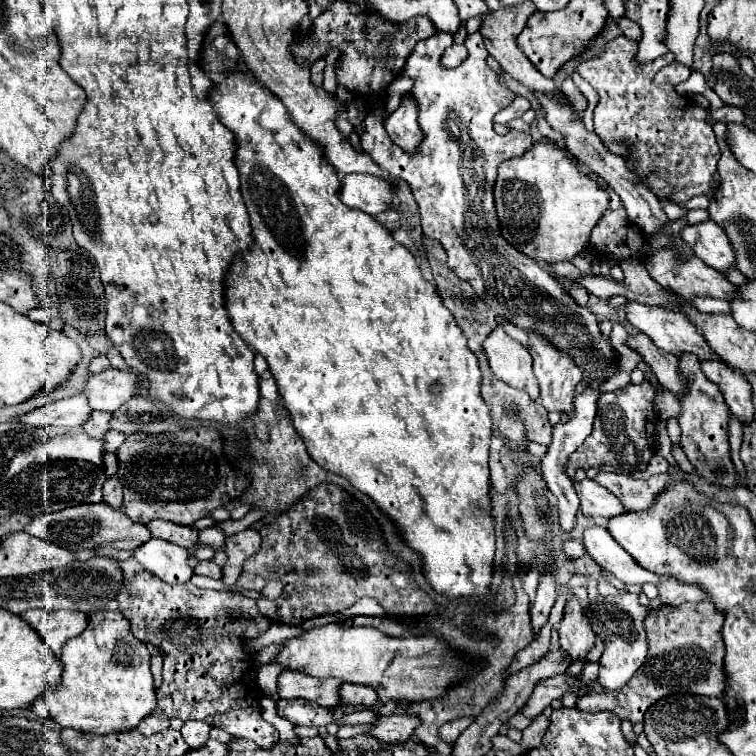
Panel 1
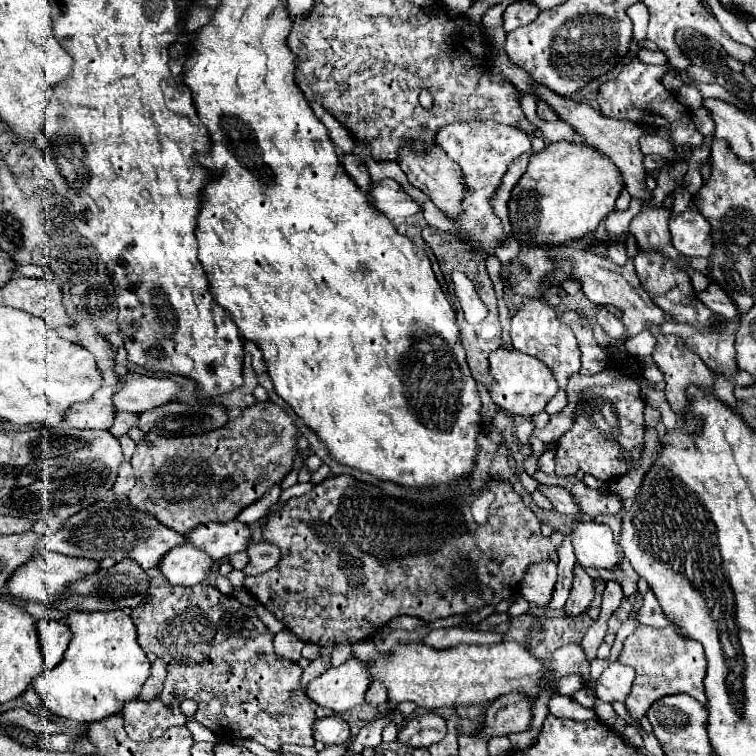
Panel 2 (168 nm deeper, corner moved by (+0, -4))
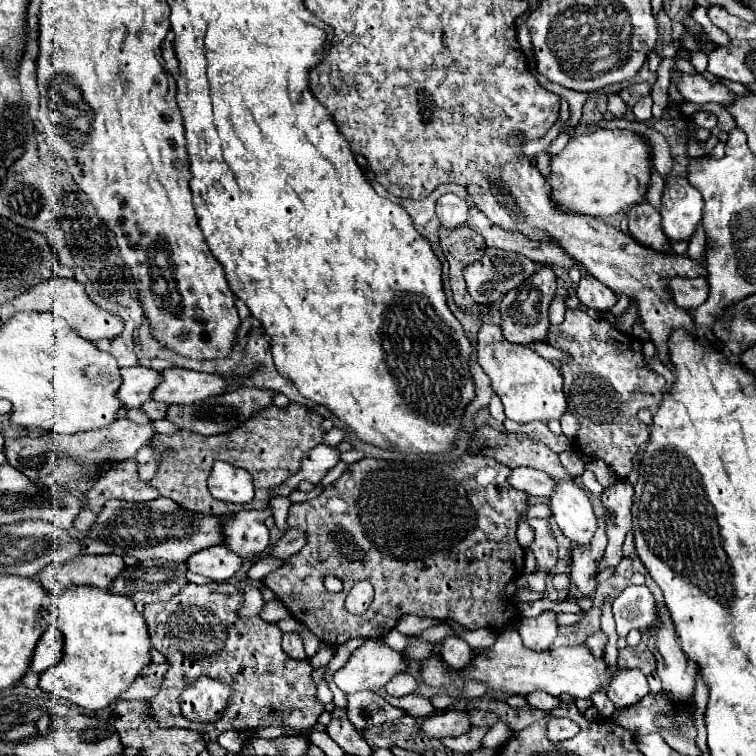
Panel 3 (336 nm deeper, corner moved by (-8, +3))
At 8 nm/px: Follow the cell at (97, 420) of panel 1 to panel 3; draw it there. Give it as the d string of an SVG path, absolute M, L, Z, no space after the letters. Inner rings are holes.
M149 400L149 402L145 402L143 406L141 406L141 410L151 418L151 420L161 420L163 416L165 416L165 404L161 404L161 402L155 402L155 400Z

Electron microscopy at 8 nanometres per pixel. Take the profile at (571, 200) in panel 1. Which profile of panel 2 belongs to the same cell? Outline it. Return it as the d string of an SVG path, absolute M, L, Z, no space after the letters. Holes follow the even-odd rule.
M549 143L541 153L531 155L529 167L511 193L509 215L513 235L525 243L565 243L583 239L615 211L615 201L623 189L623 179L615 163L597 147L587 143Z

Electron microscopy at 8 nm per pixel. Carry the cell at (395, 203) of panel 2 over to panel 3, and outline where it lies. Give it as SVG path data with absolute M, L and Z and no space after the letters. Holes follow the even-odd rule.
M443 194L443 196L439 196L439 200L435 204L437 218L441 220L441 224L445 228L455 228L455 226L467 224L467 208L469 208L469 202L459 198L457 194Z

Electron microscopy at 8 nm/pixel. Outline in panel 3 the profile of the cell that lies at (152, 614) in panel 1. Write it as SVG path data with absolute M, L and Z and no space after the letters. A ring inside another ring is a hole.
M211 582L211 584L185 584L179 594L163 602L163 608L155 614L155 604L145 604L143 616L149 626L151 644L165 654L169 662L169 672L165 674L163 686L157 696L153 696L149 702L151 718L161 728L191 728L199 732L207 732L211 740L215 740L225 730L255 730L255 728L267 728L267 726L289 726L297 732L297 736L311 734L313 726L317 724L317 718L325 710L325 706L317 700L317 686L313 684L313 666L305 660L289 658L281 648L281 630L277 624L265 622L261 616L243 618L239 616L239 610L243 606L243 594L233 584L227 582ZM209 676L213 680L221 680L231 686L233 698L229 698L229 706L225 708L223 716L215 724L201 724L195 720L189 720L183 716L179 706L181 692L195 684L197 678Z

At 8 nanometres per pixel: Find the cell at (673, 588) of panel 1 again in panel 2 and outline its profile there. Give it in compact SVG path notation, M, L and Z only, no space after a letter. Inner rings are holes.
M647 591L647 593L643 595L641 607L639 607L635 619L637 619L637 623L641 623L641 625L649 625L649 627L657 627L657 629L669 625L667 617L665 617L663 611L659 609L659 603L657 603L653 591Z

